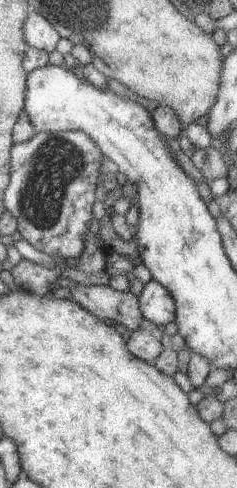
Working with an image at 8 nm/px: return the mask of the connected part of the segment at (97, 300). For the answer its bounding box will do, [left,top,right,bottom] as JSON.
[68,284,142,331]

